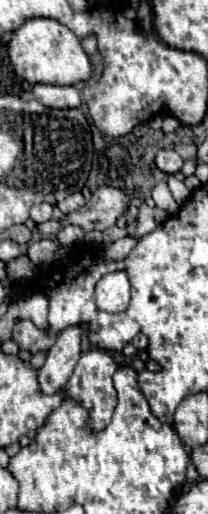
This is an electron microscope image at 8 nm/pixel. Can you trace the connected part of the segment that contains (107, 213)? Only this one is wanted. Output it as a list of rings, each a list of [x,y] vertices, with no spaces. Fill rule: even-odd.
[[[102,186],[92,194],[92,198],[86,202],[84,208],[70,212],[68,216],[62,216],[62,220],[48,220],[44,224],[38,224],[36,228],[44,236],[58,234],[68,224],[80,226],[84,232],[90,230],[104,232],[106,228],[116,224],[118,216],[126,212],[128,204],[130,204],[130,196],[126,194],[126,190]]]

